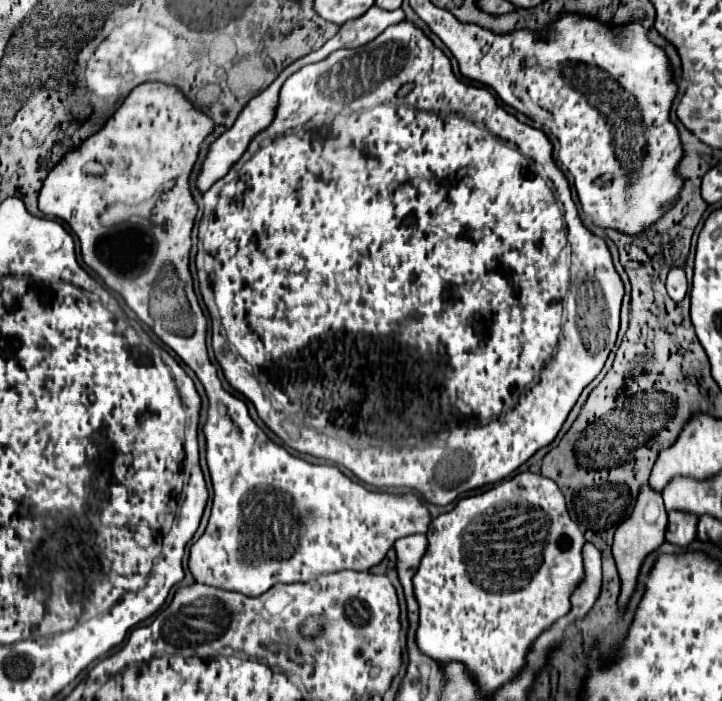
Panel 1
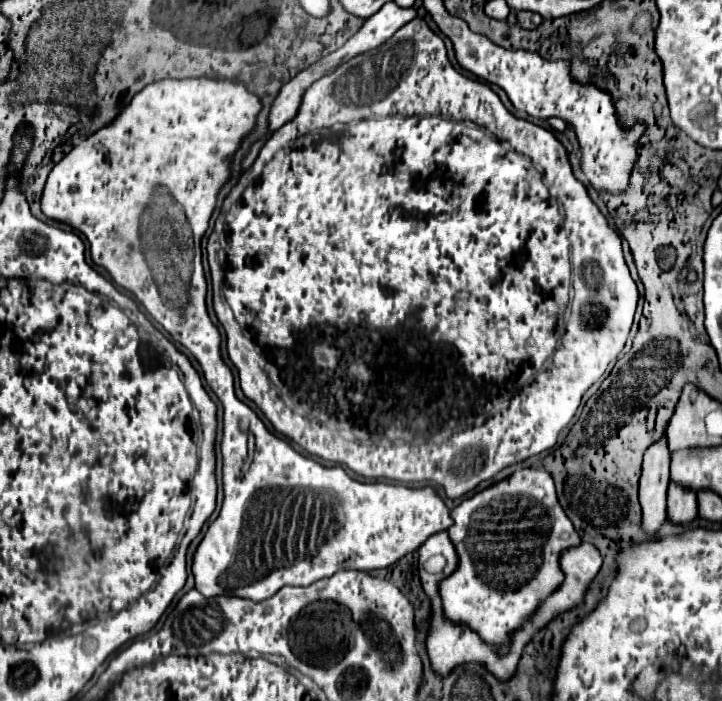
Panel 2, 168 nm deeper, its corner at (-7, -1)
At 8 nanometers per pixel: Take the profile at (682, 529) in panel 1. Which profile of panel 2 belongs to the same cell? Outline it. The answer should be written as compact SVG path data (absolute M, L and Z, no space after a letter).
M670 480L668 486L668 518L676 524L692 522L698 516L696 492Z

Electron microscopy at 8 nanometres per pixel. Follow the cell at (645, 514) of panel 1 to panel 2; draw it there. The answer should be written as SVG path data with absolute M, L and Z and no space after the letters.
M662 436L644 452L640 478L642 526L646 532L656 532L666 520L666 488L670 480L670 450Z

